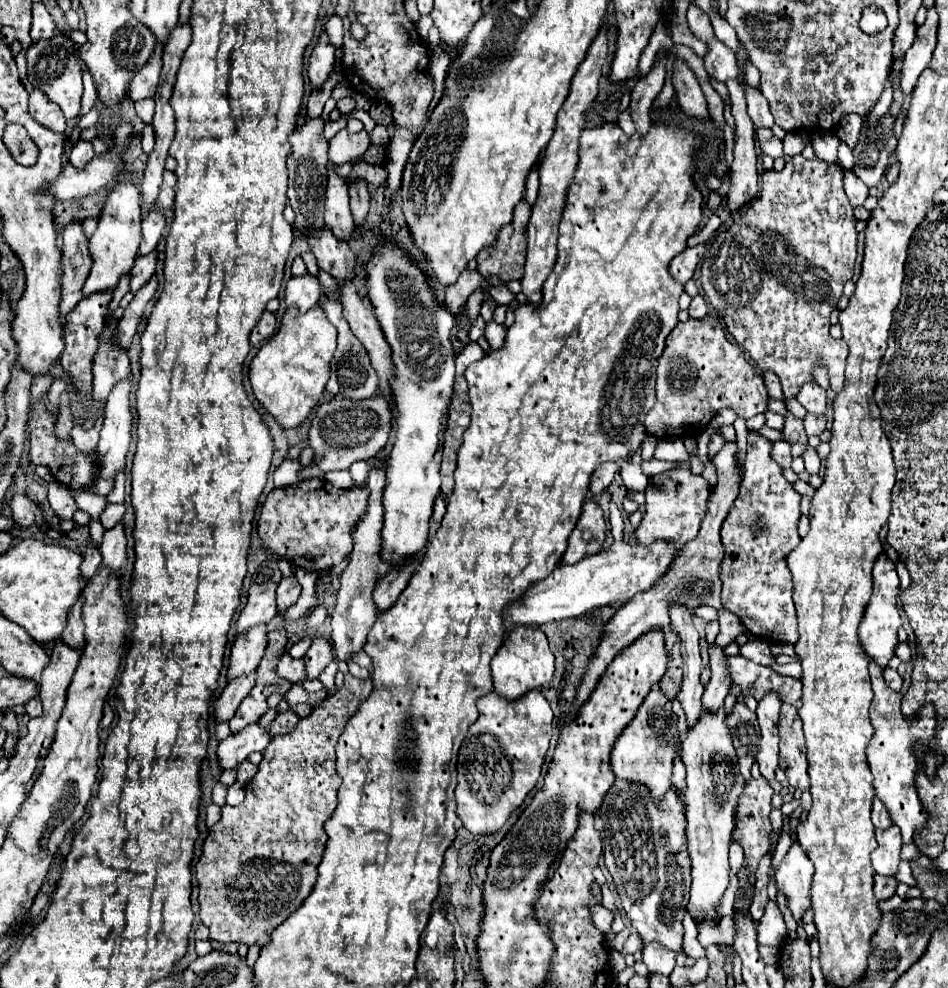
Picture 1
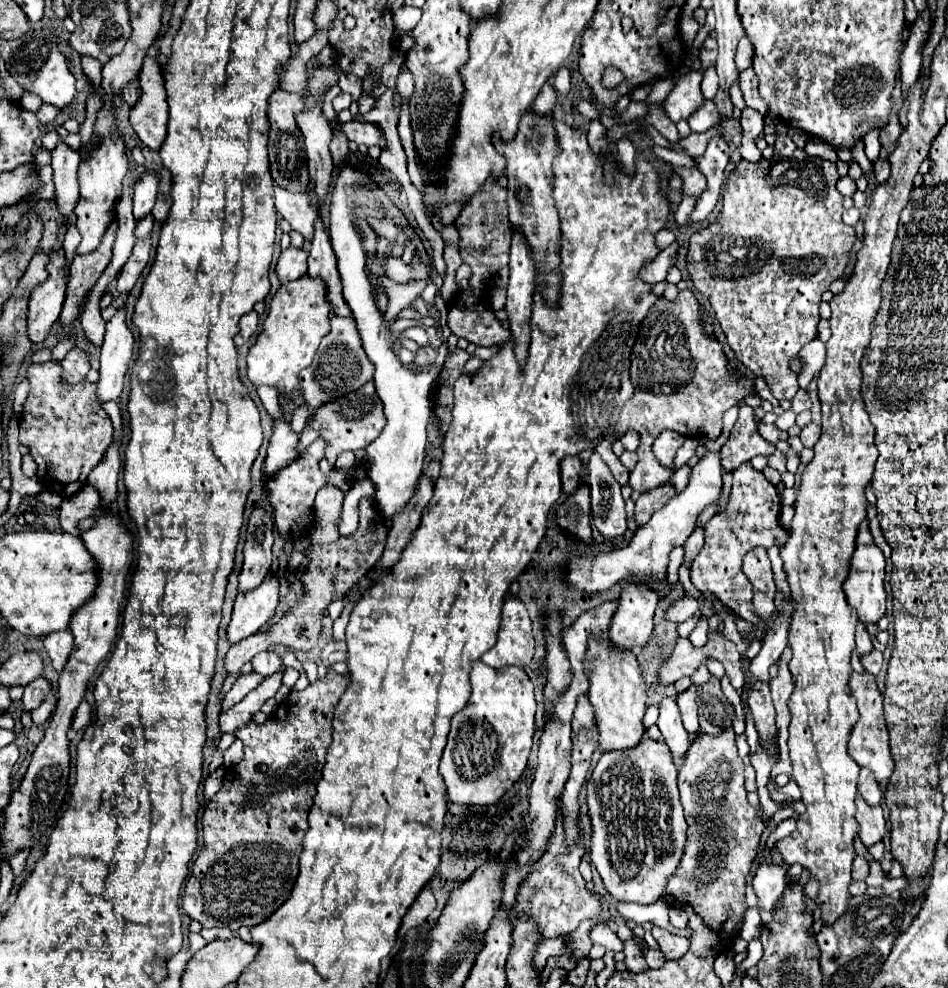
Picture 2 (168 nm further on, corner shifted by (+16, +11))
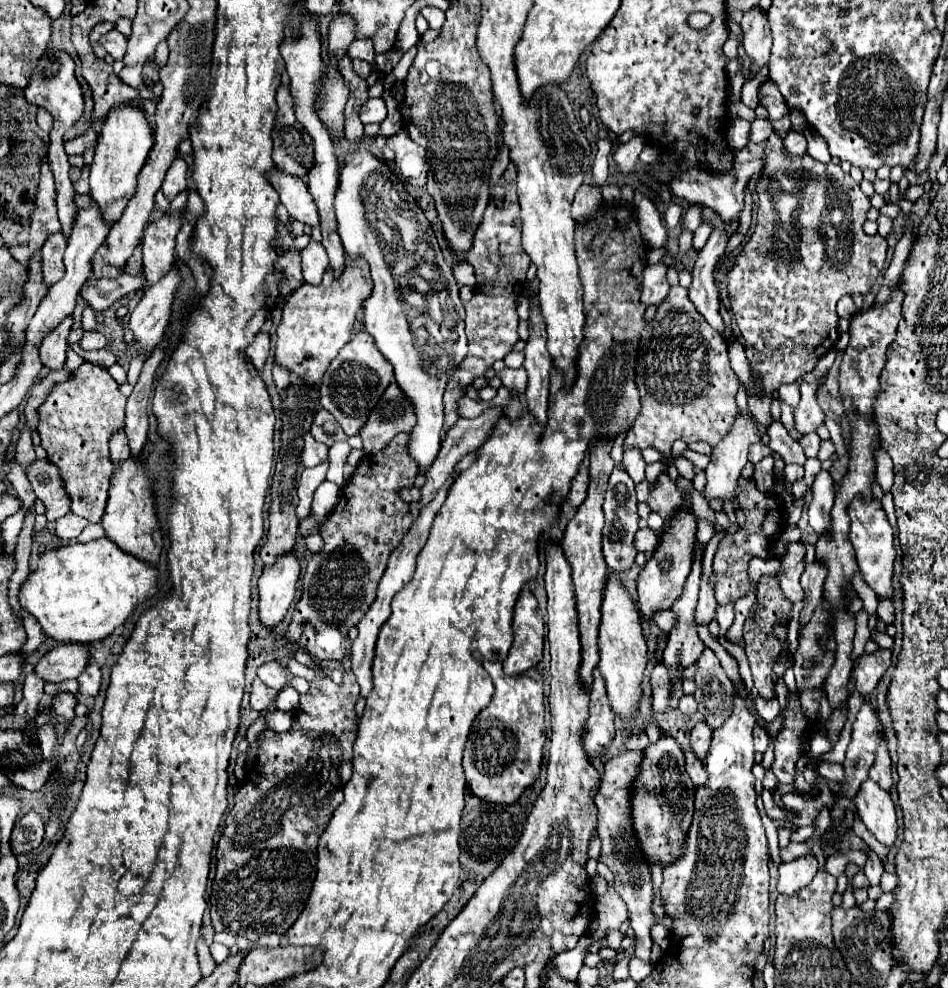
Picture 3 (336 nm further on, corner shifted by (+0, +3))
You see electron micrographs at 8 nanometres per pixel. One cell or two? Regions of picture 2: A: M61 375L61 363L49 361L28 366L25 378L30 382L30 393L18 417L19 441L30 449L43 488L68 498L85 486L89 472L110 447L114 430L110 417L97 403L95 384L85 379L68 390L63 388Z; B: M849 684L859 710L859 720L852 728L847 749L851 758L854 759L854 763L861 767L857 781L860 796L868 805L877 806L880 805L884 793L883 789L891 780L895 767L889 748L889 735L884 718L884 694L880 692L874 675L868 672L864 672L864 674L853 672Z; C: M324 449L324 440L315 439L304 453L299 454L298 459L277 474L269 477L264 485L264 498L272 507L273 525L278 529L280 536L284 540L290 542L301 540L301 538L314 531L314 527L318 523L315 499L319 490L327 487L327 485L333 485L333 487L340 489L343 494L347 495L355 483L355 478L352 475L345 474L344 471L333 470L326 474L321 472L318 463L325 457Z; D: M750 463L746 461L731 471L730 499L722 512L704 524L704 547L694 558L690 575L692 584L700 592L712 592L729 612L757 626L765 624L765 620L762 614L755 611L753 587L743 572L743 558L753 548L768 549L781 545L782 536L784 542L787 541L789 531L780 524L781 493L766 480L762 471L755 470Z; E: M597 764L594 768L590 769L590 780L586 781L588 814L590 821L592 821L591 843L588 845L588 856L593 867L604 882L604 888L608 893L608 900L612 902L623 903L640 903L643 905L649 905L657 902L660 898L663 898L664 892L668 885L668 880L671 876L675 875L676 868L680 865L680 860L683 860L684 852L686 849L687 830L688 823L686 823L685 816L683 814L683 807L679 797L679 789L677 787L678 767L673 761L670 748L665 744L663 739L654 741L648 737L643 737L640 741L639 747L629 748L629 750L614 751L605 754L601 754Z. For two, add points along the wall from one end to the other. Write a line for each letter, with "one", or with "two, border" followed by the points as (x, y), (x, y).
A: one
B: two, border (861, 768), (867, 768), (883, 788)
C: one
D: one
E: one

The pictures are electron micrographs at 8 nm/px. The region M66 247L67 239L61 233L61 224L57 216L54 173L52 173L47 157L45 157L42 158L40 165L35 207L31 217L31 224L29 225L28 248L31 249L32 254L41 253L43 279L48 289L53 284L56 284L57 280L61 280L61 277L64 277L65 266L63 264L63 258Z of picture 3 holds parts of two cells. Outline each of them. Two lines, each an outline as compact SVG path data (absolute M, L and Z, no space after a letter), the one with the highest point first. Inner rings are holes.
M45 157L40 165L35 207L29 225L28 248L31 253L39 253L48 236L56 233L61 233L61 224L57 216L54 173Z
M62 233L51 234L41 248L43 279L48 289L64 277L63 258L67 247L67 239Z

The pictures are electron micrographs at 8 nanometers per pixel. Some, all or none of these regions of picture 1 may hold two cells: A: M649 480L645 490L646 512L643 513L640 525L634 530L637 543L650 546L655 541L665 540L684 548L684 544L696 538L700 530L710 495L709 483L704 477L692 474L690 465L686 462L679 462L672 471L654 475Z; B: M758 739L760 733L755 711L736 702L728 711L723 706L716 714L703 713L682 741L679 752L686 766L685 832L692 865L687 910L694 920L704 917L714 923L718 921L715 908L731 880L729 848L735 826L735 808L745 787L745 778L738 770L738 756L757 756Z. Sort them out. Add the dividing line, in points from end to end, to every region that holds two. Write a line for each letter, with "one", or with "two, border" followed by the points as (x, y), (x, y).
A: one
B: two, border (727, 711), (724, 722), (737, 756)

